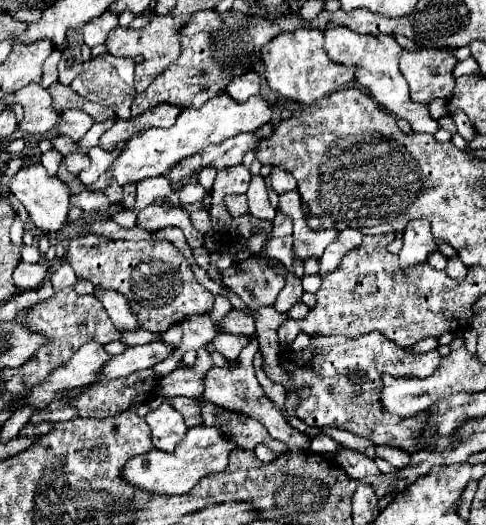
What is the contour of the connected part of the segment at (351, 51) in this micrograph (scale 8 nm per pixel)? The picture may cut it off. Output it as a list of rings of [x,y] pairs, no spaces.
[[[328,27],[324,31],[324,35],[326,35],[324,49],[326,49],[328,57],[342,65],[356,65],[356,81],[362,85],[362,89],[366,89],[370,93],[370,97],[380,107],[384,107],[388,113],[394,113],[396,117],[406,119],[410,123],[412,131],[416,131],[416,133],[434,135],[440,129],[438,121],[434,121],[430,117],[428,105],[416,103],[410,99],[408,85],[406,85],[402,73],[398,71],[398,59],[400,59],[402,47],[396,43],[396,39],[392,35],[378,35],[378,37],[360,35],[356,31],[350,31],[348,27]]]

